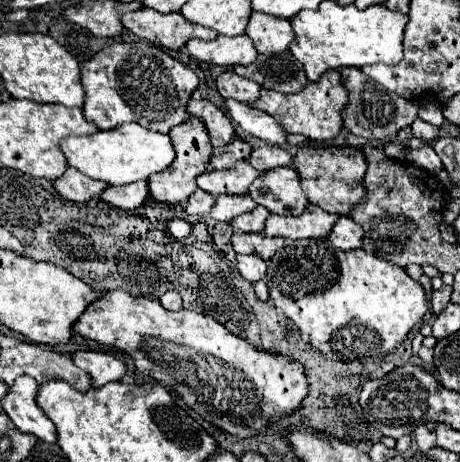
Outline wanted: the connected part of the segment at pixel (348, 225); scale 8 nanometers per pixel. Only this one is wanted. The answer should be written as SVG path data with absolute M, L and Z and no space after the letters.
M342 215L336 225L332 227L332 231L328 233L328 241L344 251L350 249L360 249L362 247L362 229L358 223L354 223L350 217Z

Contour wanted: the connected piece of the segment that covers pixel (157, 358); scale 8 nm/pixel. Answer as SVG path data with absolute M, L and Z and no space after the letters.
M128 291L100 293L100 297L94 303L90 303L86 311L80 315L80 321L74 323L74 331L80 333L84 339L92 339L96 343L126 351L134 359L136 369L142 375L152 377L164 389L178 395L202 419L240 439L260 433L264 425L272 421L274 413L290 413L300 409L302 399L308 395L308 381L304 377L304 367L300 363L252 347L246 339L226 331L210 315L186 309L172 313L164 309L160 301L132 297Z

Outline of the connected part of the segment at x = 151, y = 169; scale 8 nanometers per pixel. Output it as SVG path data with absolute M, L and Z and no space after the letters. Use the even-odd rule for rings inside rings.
M124 123L108 131L96 131L86 137L64 137L60 141L68 165L82 171L92 179L100 179L108 185L128 185L138 179L148 179L154 173L170 167L174 159L174 147L168 135L148 131L138 123Z

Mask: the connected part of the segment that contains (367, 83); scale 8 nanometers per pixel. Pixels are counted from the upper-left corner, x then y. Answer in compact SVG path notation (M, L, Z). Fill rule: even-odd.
M344 67L340 69L340 75L342 75L342 85L348 89L348 103L342 109L342 121L344 121L344 127L354 135L360 135L368 141L384 143L384 141L390 141L400 129L412 125L414 119L418 117L416 103L412 103L410 99L402 99L398 95L392 95L390 91L384 91L384 87L368 79L368 75L364 75L360 69Z

